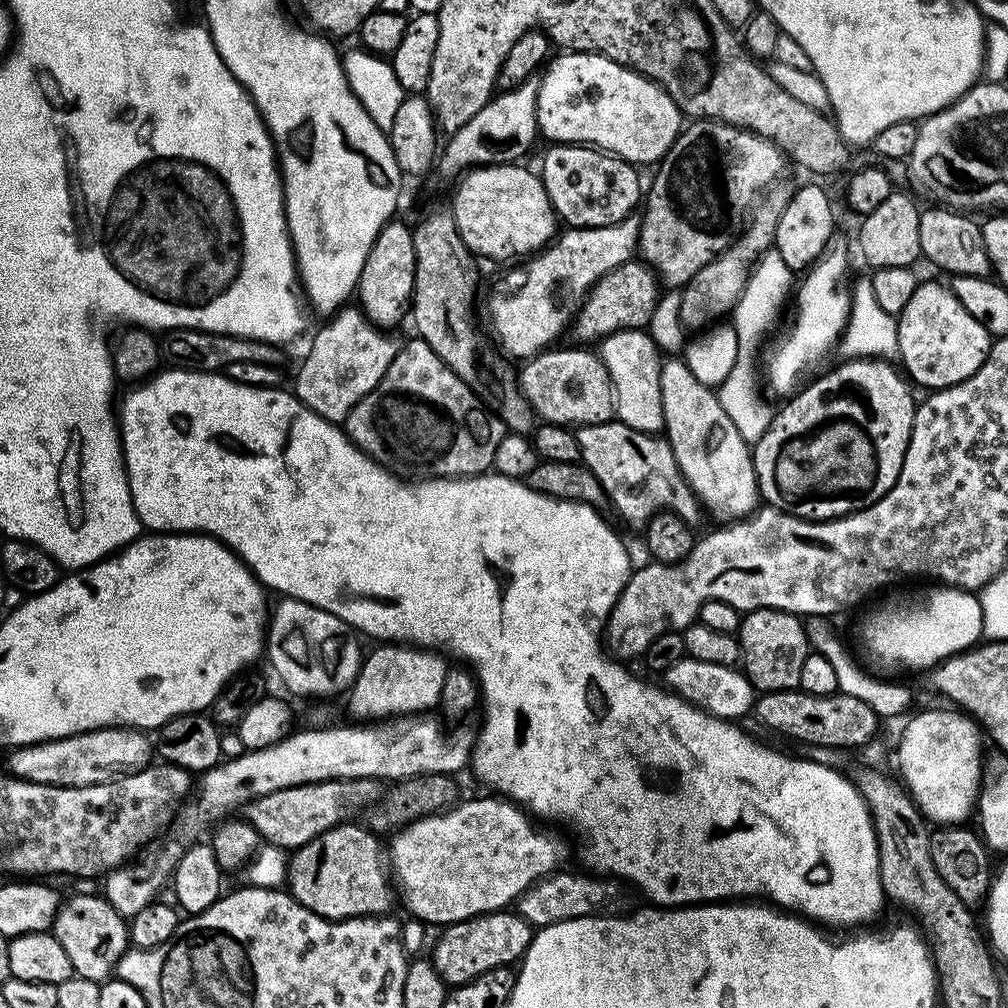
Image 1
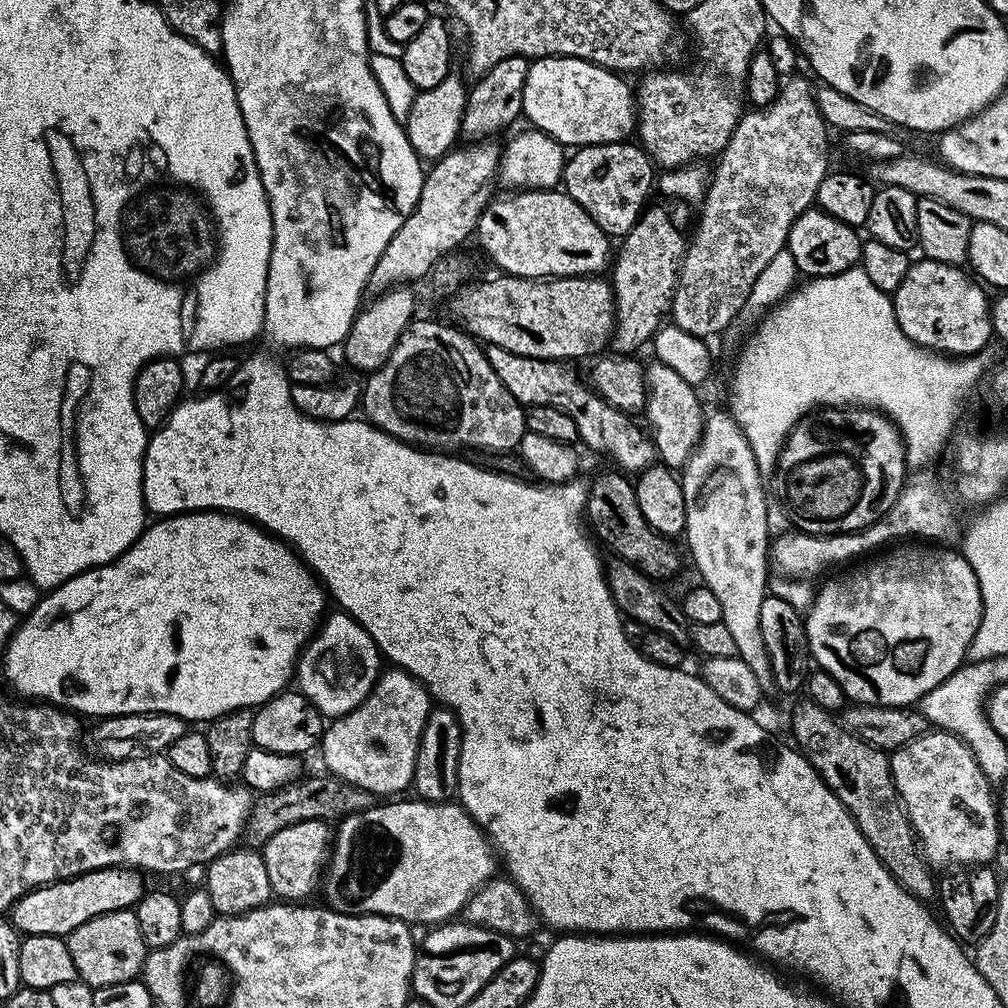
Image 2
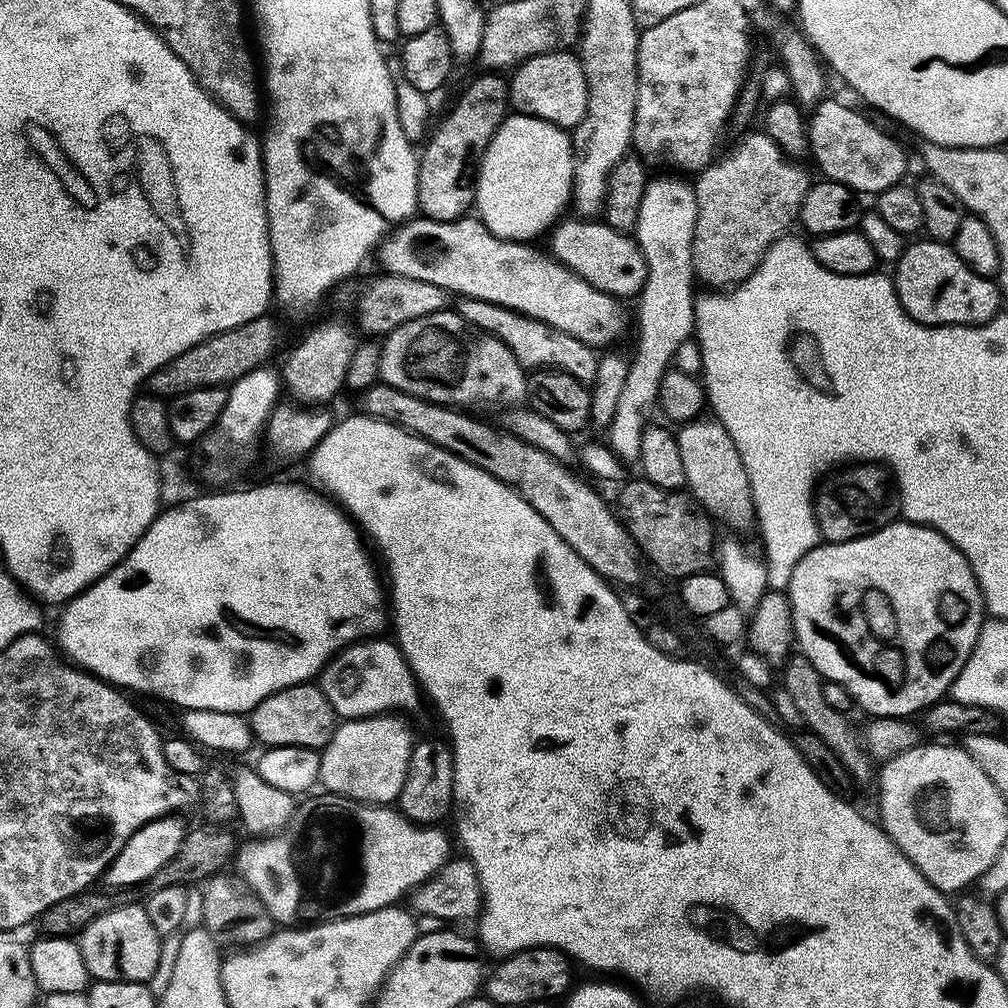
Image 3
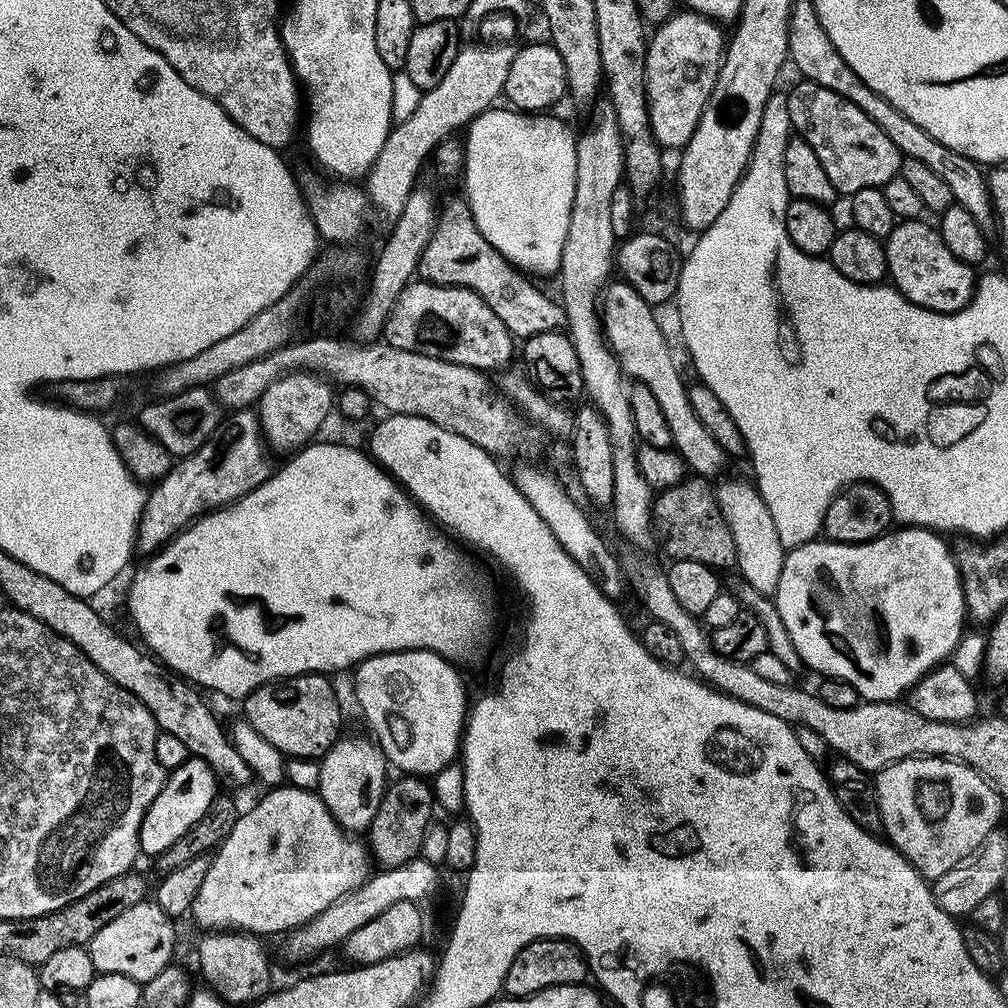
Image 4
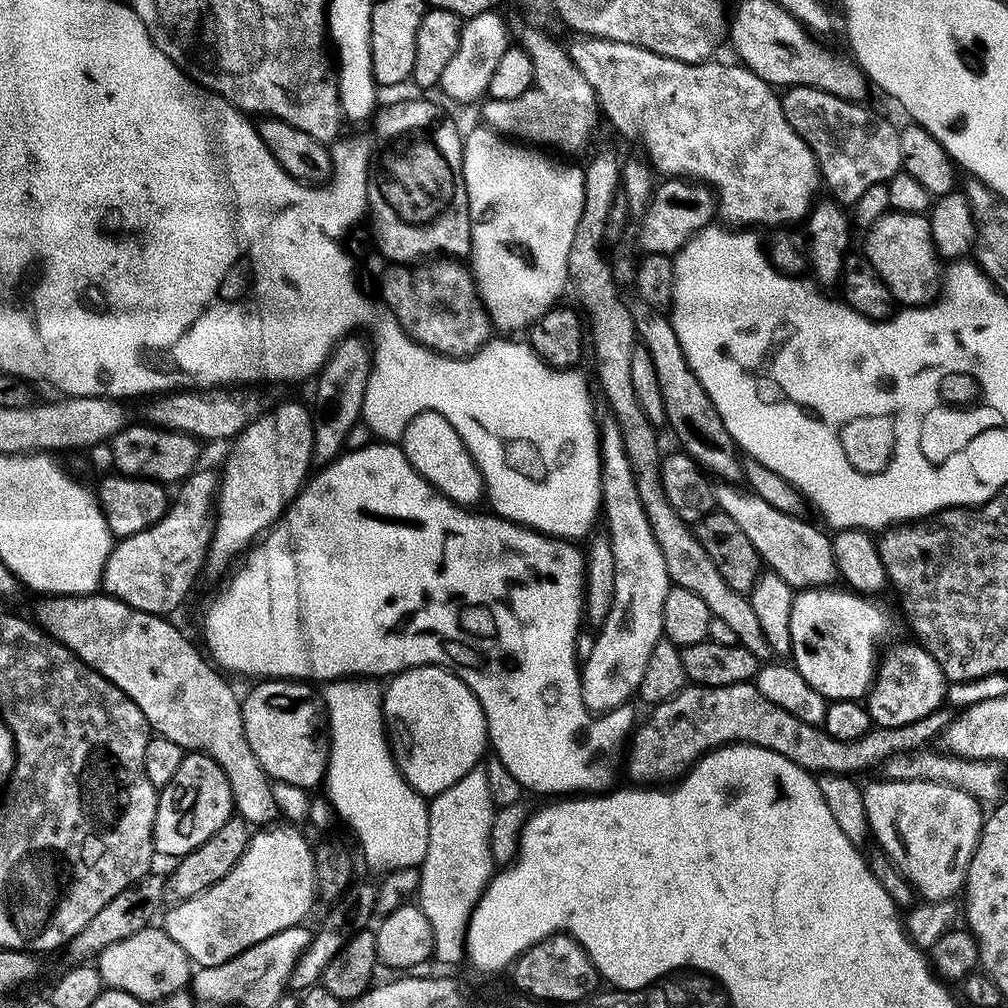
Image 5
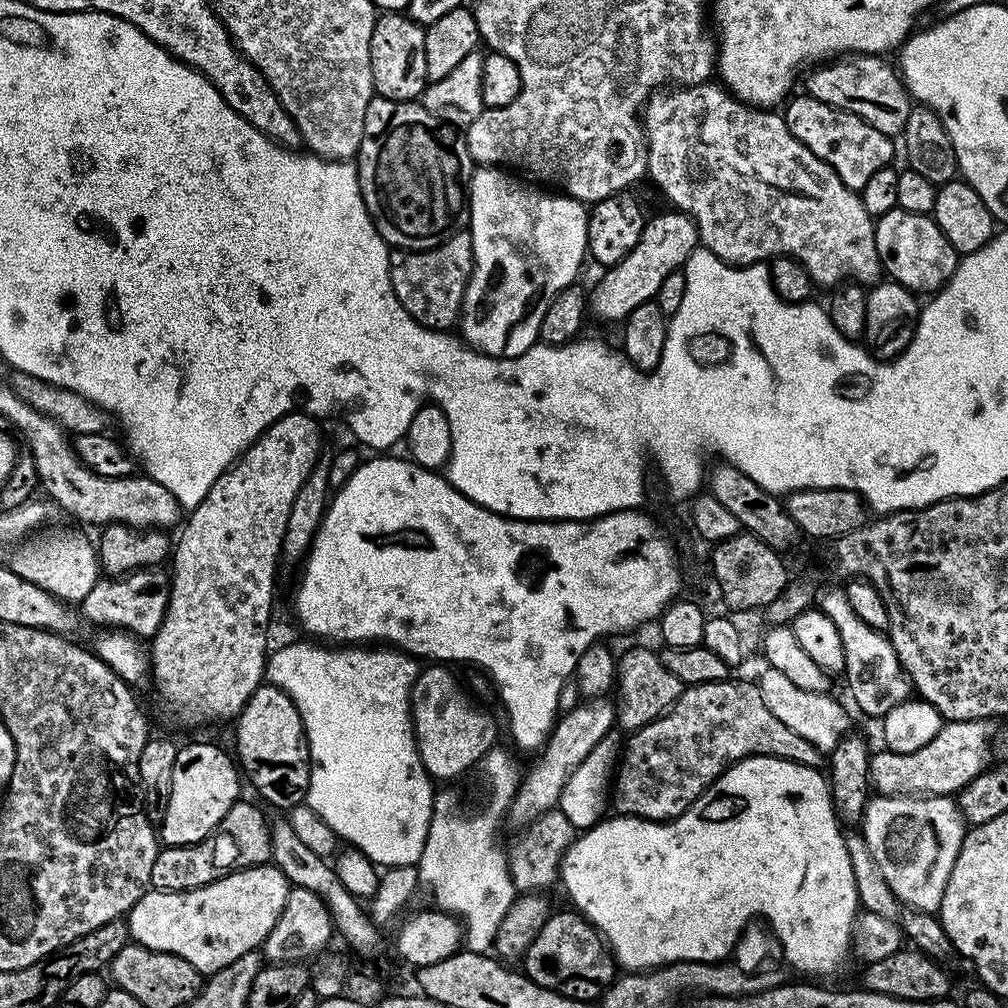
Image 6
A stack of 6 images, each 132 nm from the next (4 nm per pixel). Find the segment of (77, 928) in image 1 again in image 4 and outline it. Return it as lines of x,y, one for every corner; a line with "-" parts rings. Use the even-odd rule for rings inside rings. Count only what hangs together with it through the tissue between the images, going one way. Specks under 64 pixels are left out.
141,902
130,906
118,918
106,922
98,934
88,941
86,947
90,958
94,962
97,973
109,972
110,974
122,974
131,980
137,980
141,986
147,985
149,980
153,980
162,970
173,963
172,955
176,952
176,928
173,917
160,909
154,902

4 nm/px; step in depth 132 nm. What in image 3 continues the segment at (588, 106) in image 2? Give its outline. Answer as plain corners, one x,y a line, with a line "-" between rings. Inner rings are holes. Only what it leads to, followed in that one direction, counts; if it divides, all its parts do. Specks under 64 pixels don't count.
568,50
546,52
528,58
511,73
510,104
517,113
544,119
572,130
582,122
588,109
588,87
579,59

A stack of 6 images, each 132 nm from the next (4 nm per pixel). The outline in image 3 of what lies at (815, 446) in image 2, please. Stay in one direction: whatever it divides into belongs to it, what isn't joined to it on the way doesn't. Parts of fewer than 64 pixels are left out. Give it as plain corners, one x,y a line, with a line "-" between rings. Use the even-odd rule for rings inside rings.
856,462
841,467
825,475
814,492
814,519
819,535
834,544
878,532
897,516
898,493
889,473
876,462

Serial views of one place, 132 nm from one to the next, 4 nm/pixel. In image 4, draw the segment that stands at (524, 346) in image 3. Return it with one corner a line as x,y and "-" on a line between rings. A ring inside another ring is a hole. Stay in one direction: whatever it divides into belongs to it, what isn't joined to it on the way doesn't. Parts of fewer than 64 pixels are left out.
463,199
452,200
448,204
448,209
444,213
441,211
438,216
438,223
435,225
432,233
430,243
425,247
422,255
423,263
429,264
432,269
426,273
429,281
437,284
443,284
445,286
456,286
461,282
466,282
467,287
472,291
477,292
480,297
485,300
486,303
494,310
494,314
498,314
498,318
502,318
502,322
516,338
527,338
538,332
543,332
546,325
549,329
560,330
565,327
566,324
566,312
562,307
552,308
552,304
546,297
540,296
536,300
536,305
533,306
530,301
523,300
520,297
520,280
517,269
508,263
507,260
502,257
499,252
488,244
486,238
482,233
476,229
475,220
472,217
471,210
467,203

